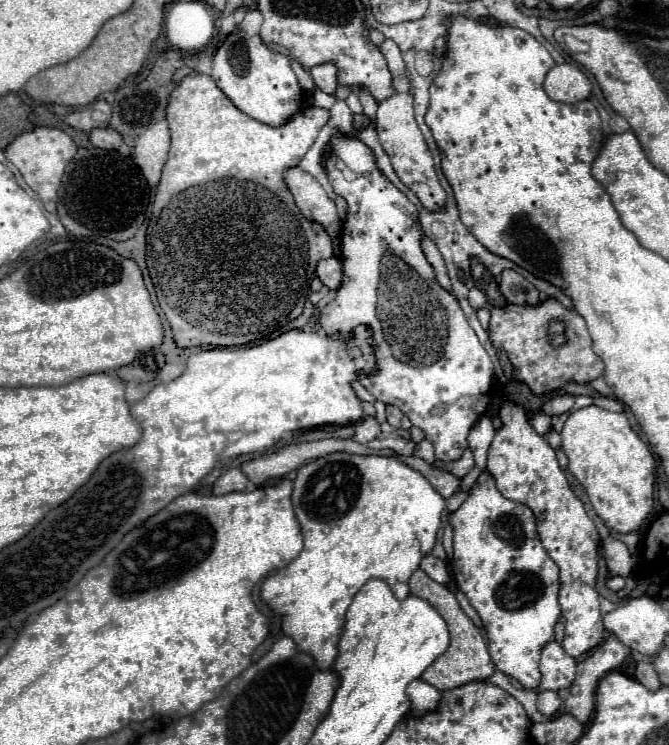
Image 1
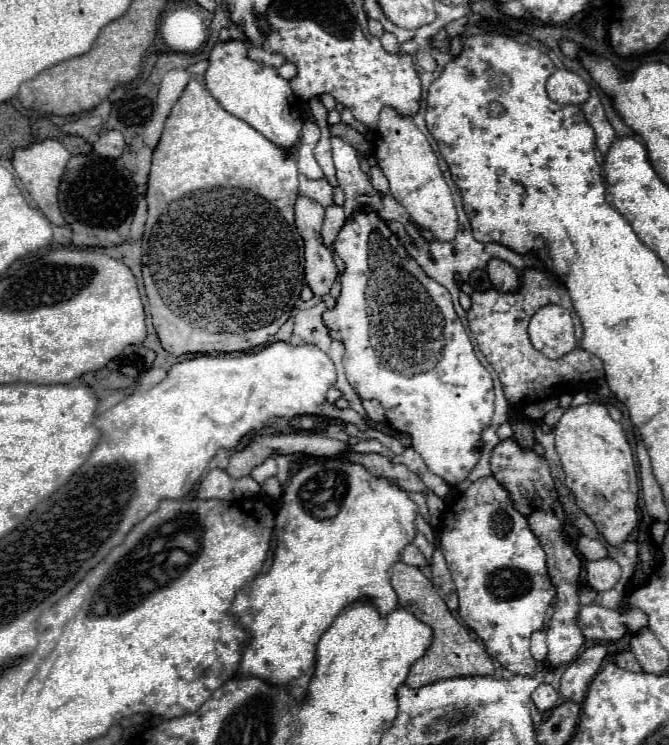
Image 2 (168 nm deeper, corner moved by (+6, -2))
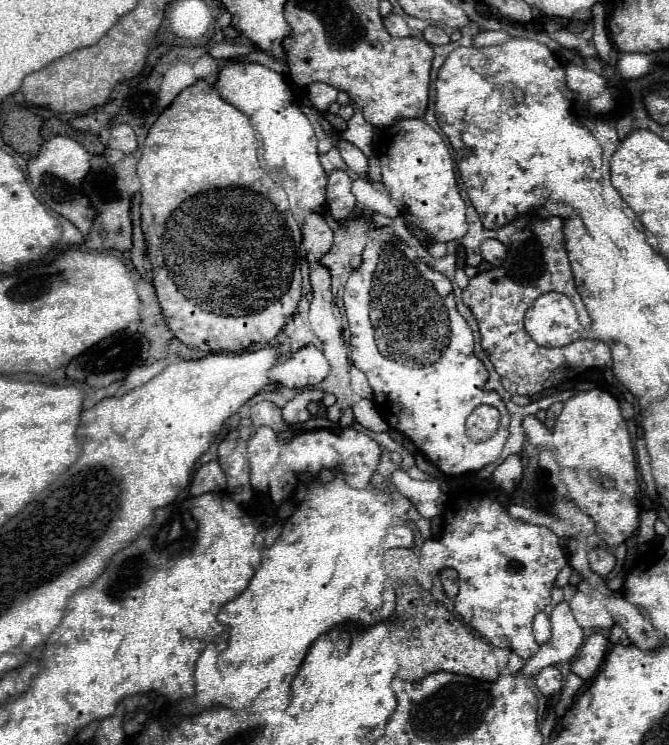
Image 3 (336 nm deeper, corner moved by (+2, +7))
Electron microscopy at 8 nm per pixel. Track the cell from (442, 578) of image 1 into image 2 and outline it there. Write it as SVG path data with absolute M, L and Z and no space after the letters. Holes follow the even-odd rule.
M407 544L403 550L401 550L401 556L399 556L405 564L411 564L411 566L417 566L417 568L423 568L427 566L427 560L423 558L423 554L415 548L415 544Z

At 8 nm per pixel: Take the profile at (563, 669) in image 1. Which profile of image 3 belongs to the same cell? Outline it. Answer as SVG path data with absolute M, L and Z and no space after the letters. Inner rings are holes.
M543 611L533 621L533 633L535 633L535 641L539 645L547 643L549 637L551 637L551 623L549 623L549 619L547 619L547 615Z

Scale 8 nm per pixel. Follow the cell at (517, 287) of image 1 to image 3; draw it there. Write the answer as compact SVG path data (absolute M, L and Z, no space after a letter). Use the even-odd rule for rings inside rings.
M487 239L487 241L481 245L481 251L483 251L483 257L485 257L493 267L499 267L501 263L505 263L507 247L505 247L501 241Z

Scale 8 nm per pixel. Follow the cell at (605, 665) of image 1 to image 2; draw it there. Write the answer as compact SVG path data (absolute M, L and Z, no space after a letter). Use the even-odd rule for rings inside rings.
M597 644L597 646L587 648L577 660L573 660L567 666L567 670L561 678L561 688L559 688L563 700L575 700L579 704L583 702L585 692L589 688L589 682L599 672L605 654L607 654L605 646Z

